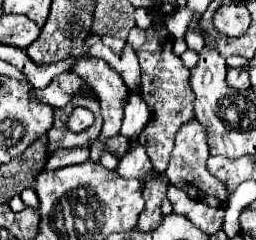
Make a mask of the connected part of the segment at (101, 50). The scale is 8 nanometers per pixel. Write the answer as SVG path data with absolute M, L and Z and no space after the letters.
M98 41L89 49L88 56L101 58L106 61L110 67L122 76L130 91L138 92L141 71L137 54L130 44L127 43L121 54L117 55L110 48Z

